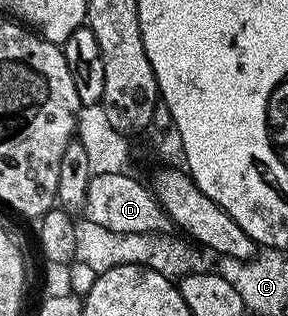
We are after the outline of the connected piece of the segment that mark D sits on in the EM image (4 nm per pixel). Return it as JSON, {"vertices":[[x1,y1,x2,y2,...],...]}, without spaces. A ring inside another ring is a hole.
{"vertices":[[126,170,119,173,92,175,85,193,82,214,85,219,114,233,157,234,172,230,173,224,165,209,157,201,154,192]]}

